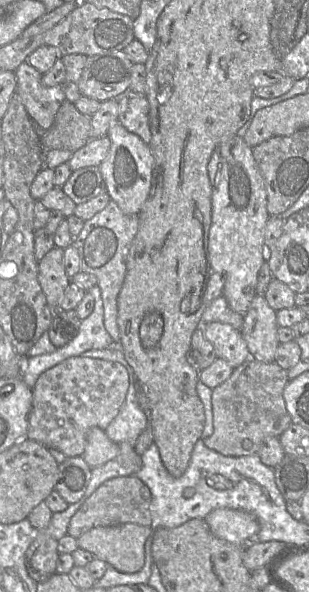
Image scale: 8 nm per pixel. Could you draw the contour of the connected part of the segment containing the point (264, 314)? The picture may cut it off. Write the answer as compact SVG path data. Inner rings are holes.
M256 294L244 314L241 329L251 358L261 362L275 362L276 351L280 344L278 328L277 312L269 306L264 295Z

